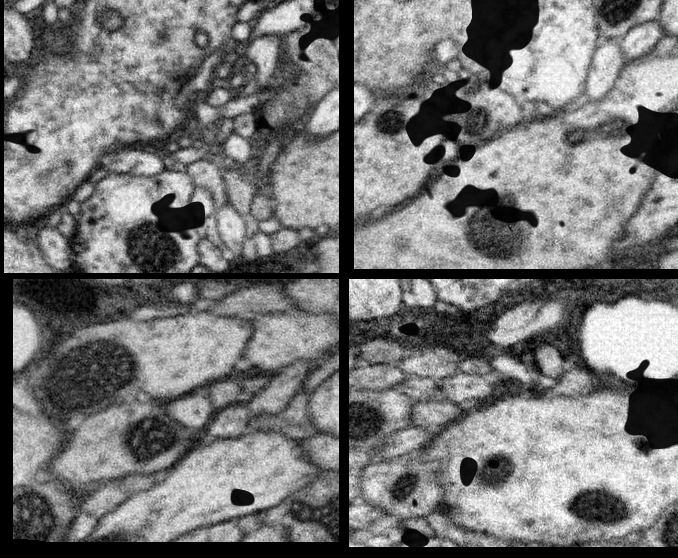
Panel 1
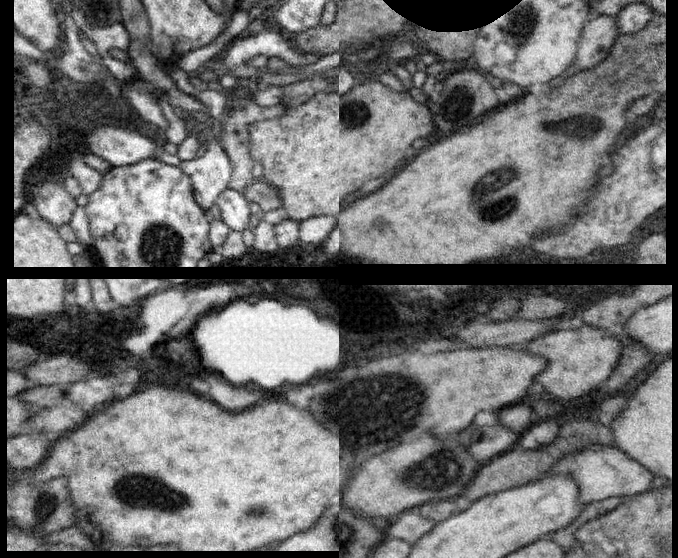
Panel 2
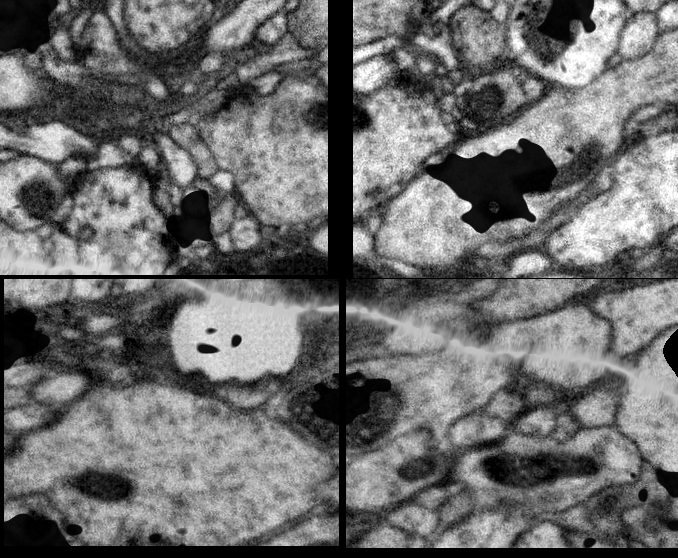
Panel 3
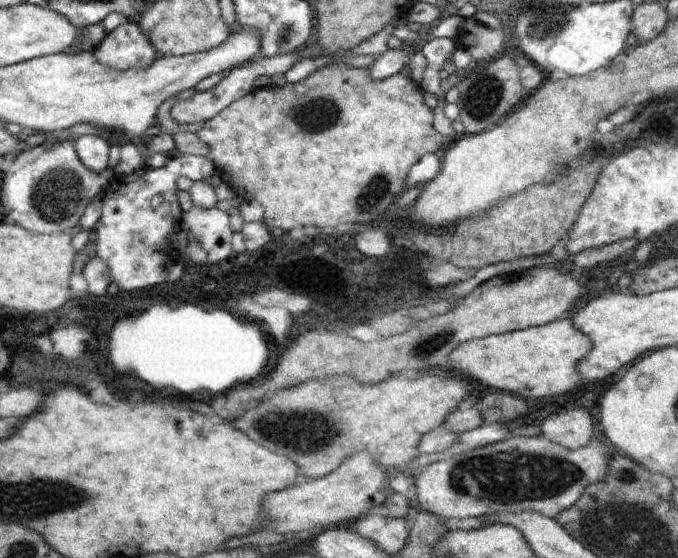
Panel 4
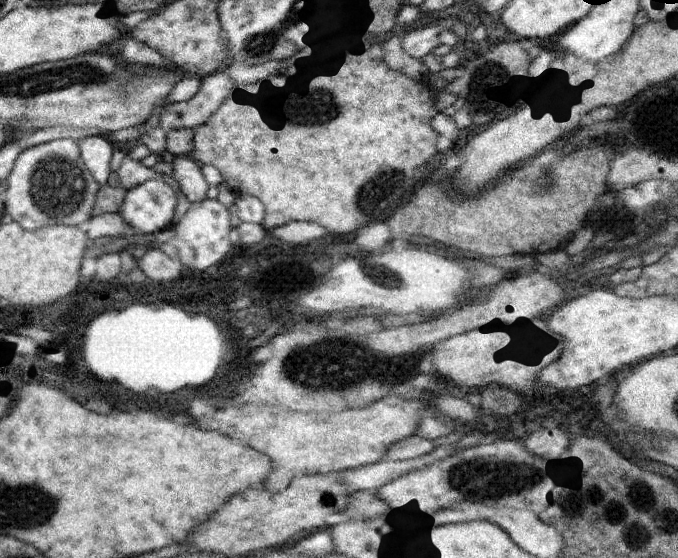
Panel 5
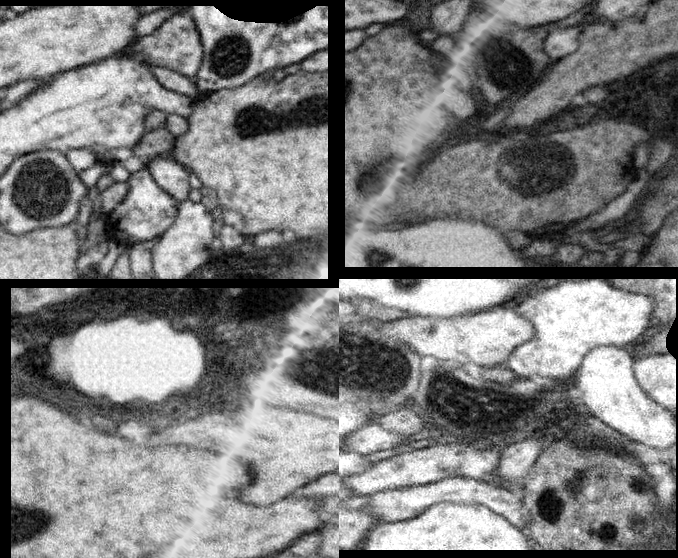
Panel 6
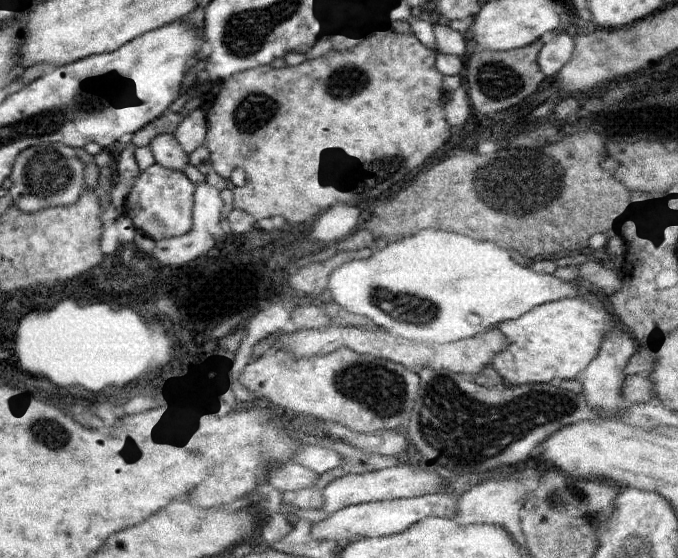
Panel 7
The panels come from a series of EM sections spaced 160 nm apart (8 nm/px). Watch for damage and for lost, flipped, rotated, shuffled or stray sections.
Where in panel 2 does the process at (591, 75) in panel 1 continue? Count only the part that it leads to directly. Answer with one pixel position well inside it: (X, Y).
(599, 36)

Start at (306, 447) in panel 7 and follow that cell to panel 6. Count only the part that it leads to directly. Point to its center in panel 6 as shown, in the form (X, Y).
(372, 438)

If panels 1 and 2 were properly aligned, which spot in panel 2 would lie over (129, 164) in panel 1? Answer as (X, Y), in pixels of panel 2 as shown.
(139, 158)

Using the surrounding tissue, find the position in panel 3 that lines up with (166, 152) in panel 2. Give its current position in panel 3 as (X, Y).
(135, 159)

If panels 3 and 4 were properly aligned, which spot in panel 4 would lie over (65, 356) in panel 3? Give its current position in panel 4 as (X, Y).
(56, 367)

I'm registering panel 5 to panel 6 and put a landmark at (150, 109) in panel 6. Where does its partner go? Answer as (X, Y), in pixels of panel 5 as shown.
(164, 99)

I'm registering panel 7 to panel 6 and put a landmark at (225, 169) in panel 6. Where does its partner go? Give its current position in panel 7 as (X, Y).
(239, 159)

